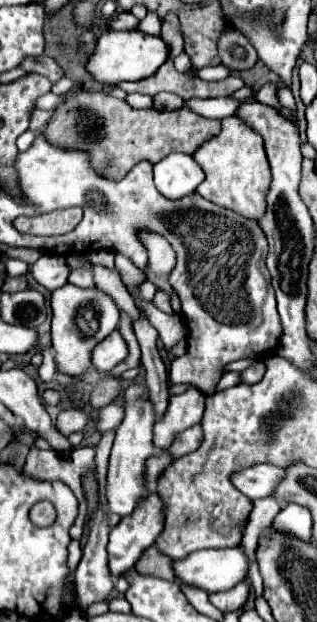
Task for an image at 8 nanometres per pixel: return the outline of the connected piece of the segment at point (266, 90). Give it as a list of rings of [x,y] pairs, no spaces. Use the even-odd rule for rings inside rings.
[[[265,84],[261,90],[259,90],[259,100],[257,102],[263,102],[263,104],[269,104],[269,106],[275,106],[275,108],[281,108],[279,102],[277,102],[277,96],[275,96],[275,84]]]

